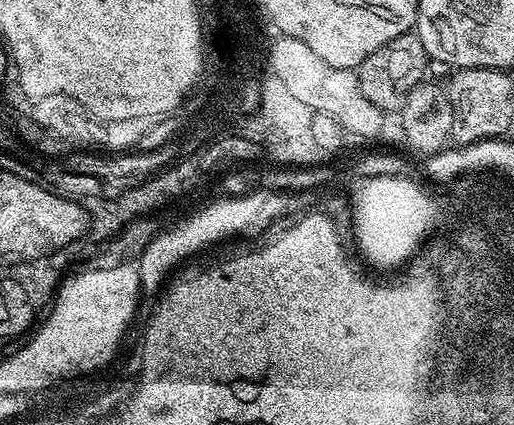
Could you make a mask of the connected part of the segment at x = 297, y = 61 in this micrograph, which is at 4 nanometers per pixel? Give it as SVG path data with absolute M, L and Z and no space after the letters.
M302 40L296 42L281 42L275 48L275 68L280 72L279 79L285 86L285 92L302 100L317 114L334 116L344 125L349 135L357 134L360 138L372 138L381 133L386 125L386 118L382 111L366 96L362 96L362 88L356 79L355 70L334 68L322 60L322 56L310 52Z

